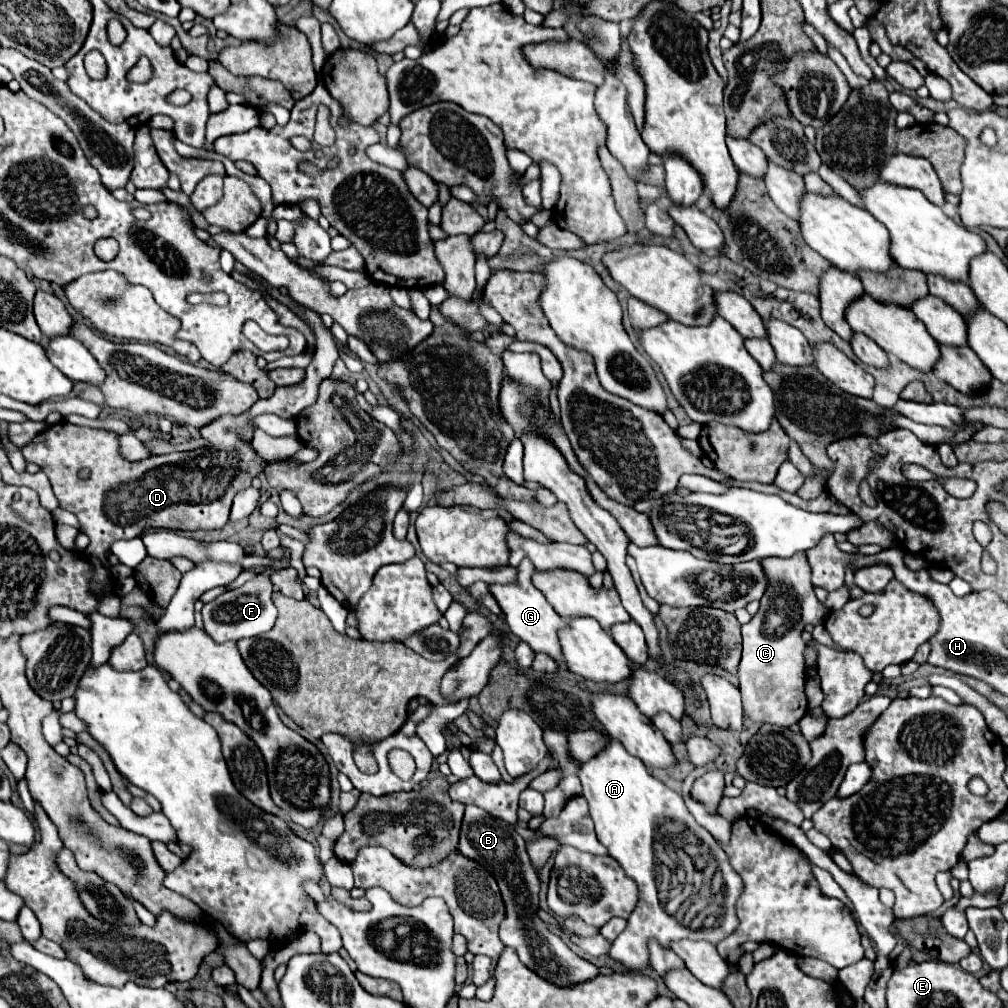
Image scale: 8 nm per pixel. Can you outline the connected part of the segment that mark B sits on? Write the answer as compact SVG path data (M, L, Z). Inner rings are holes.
M466 806L458 850L464 856L480 862L498 882L502 898L504 898L504 906L506 906L506 916L500 924L500 940L504 946L516 948L520 960L530 970L534 970L538 976L542 976L544 980L558 984L558 986L578 984L578 982L590 980L600 974L600 970L592 962L576 956L540 920L540 916L538 916L538 910L540 910L540 906L538 906L538 888L540 888L538 872L534 870L534 866L530 866L524 838L508 822L502 822L500 818L486 814L486 810L482 810L478 806Z

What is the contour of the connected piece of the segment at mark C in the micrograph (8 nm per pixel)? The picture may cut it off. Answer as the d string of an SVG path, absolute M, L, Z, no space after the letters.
M806 552L792 558L762 558L768 588L760 600L756 616L742 626L742 660L738 666L738 680L742 692L744 714L760 724L792 726L806 714L804 694L804 640L802 630L806 624L824 622L828 608L818 602L810 582L810 566Z

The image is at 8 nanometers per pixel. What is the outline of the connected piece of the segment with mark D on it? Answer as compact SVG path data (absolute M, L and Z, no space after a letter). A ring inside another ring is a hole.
M300 308L300 312L316 338L316 350L312 362L306 366L304 380L294 386L276 388L272 398L258 400L246 414L222 416L202 426L206 446L200 450L150 456L142 462L126 462L118 452L116 432L82 428L70 422L48 426L22 448L28 462L40 464L40 470L50 478L60 506L80 520L84 534L90 538L86 554L94 566L94 586L106 586L106 582L112 578L108 550L114 540L142 536L144 528L214 530L228 522L234 496L250 486L258 470L266 466L266 462L254 452L252 444L240 438L238 428L252 424L252 418L258 414L296 418L306 404L310 406L312 400L318 398L320 382L332 374L332 366L338 360L336 342L322 318L308 308ZM80 468L92 470L88 480L78 478Z

